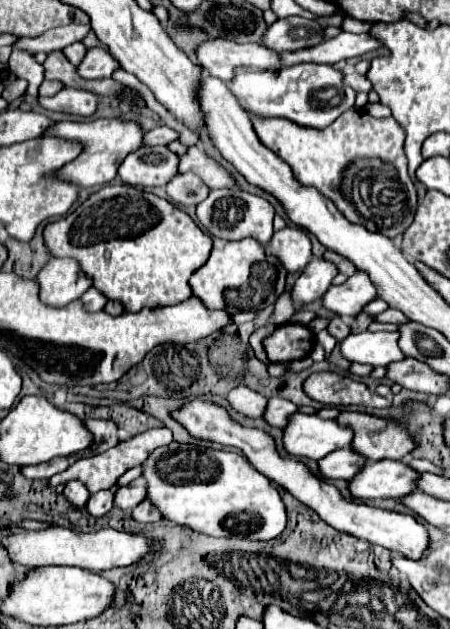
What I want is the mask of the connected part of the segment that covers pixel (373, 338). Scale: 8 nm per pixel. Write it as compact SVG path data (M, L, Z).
M352 333L348 335L342 345L342 355L352 363L366 363L372 367L390 365L394 361L402 361L404 353L398 347L400 333Z

